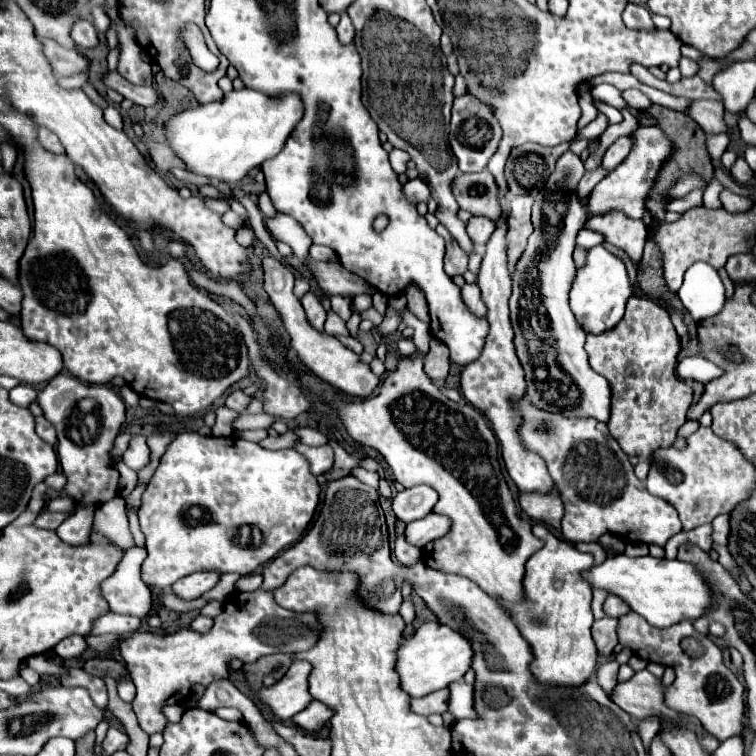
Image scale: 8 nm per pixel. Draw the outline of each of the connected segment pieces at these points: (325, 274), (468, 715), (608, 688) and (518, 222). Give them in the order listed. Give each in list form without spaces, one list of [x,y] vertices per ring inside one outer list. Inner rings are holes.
[[[307,255],[307,269],[315,277],[319,289],[325,295],[361,295],[361,293],[375,293],[375,289],[361,281],[361,277],[349,273],[341,263],[323,263],[315,261]]]
[[[457,681],[457,683],[449,685],[449,689],[451,689],[449,711],[457,719],[477,719],[477,713],[475,713],[475,687],[465,683],[465,681]]]
[[[609,659],[609,661],[601,663],[601,665],[597,667],[597,673],[595,673],[597,683],[603,687],[605,693],[609,693],[609,697],[611,697],[611,693],[613,693],[613,687],[617,685],[617,679],[615,679],[615,677],[617,677],[617,669],[619,669],[619,663],[613,661],[613,659]]]
[[[519,195],[511,201],[509,217],[507,217],[507,261],[509,261],[509,271],[513,271],[515,263],[519,261],[521,253],[527,247],[527,239],[533,233],[533,223],[531,223],[531,205],[533,197],[531,195]]]

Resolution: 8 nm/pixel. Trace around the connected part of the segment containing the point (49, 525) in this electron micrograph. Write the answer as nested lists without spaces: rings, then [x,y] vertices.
[[[41,513],[41,515],[33,521],[33,525],[41,527],[41,529],[57,529],[59,523],[61,523],[65,517],[69,517],[69,515],[67,515],[67,513]]]

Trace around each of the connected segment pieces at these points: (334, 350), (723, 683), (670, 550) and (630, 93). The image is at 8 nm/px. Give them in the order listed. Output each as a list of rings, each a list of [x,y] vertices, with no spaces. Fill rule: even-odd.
[[[265,257],[263,259],[263,269],[265,269],[265,291],[271,299],[271,303],[275,305],[275,309],[281,313],[283,317],[283,323],[285,323],[285,329],[291,337],[291,347],[295,349],[297,357],[315,373],[319,375],[323,381],[335,385],[337,389],[341,389],[343,393],[351,395],[351,397],[369,397],[375,387],[379,385],[379,377],[369,369],[367,363],[361,363],[359,361],[359,355],[355,355],[351,349],[347,349],[339,339],[323,333],[323,331],[317,331],[309,321],[307,321],[307,315],[299,303],[299,299],[293,295],[293,271],[289,265],[273,259],[273,257]]]
[[[627,613],[619,619],[619,643],[631,647],[631,651],[647,661],[661,663],[675,669],[675,683],[665,689],[665,703],[679,711],[693,715],[701,721],[705,731],[715,735],[719,741],[739,735],[745,727],[745,687],[725,667],[721,649],[707,637],[693,629],[691,621],[681,621],[669,629],[651,627],[639,613]]]
[[[704,524],[697,529],[691,529],[691,531],[681,531],[677,533],[667,545],[665,545],[665,557],[669,559],[675,559],[677,555],[677,549],[685,543],[691,543],[691,545],[699,545],[703,551],[709,551],[711,549],[712,526],[711,524]]]
[[[638,89],[625,90],[622,93],[622,97],[627,101],[629,106],[639,111],[645,111],[652,105],[650,99],[644,96]]]

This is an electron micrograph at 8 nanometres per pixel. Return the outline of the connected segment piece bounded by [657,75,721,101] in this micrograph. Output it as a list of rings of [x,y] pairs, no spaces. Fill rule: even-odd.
[[[699,76],[683,77],[678,82],[667,83],[667,81],[657,81],[659,89],[677,95],[677,97],[686,97],[691,101],[709,99],[719,100],[721,95],[715,91],[711,84],[705,83]]]

